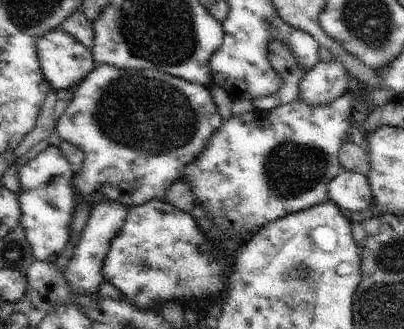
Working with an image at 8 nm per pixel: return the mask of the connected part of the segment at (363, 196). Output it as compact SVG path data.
M343 169L328 184L328 198L340 208L355 214L369 212L372 204L372 191L365 175L354 170Z

